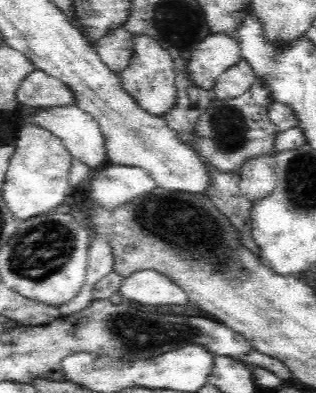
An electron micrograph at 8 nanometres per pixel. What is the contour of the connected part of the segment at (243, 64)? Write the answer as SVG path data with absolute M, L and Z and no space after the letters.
M242 58L237 65L233 65L217 79L212 90L213 96L219 99L239 97L255 80L255 68Z

